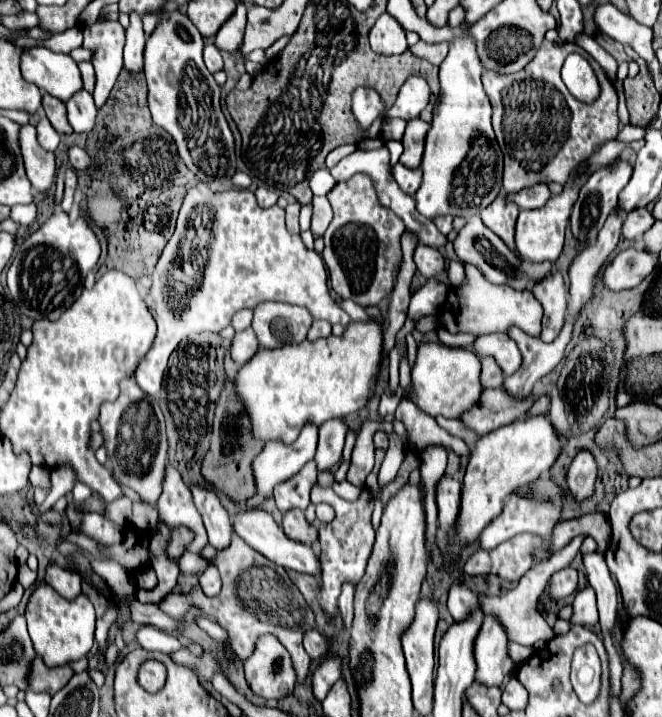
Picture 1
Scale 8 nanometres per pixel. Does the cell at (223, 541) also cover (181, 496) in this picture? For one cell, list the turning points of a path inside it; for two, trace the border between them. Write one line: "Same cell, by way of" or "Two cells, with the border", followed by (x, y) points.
Two cells, with the border (190, 488), (197, 511), (199, 511), (199, 513), (201, 514), (208, 535), (208, 543)

